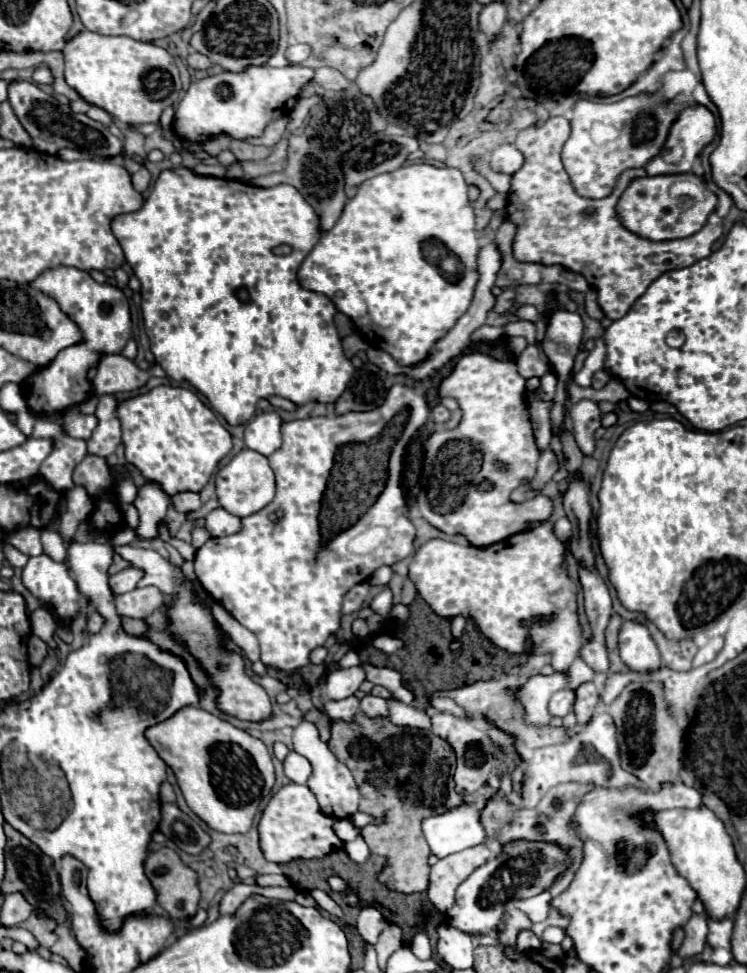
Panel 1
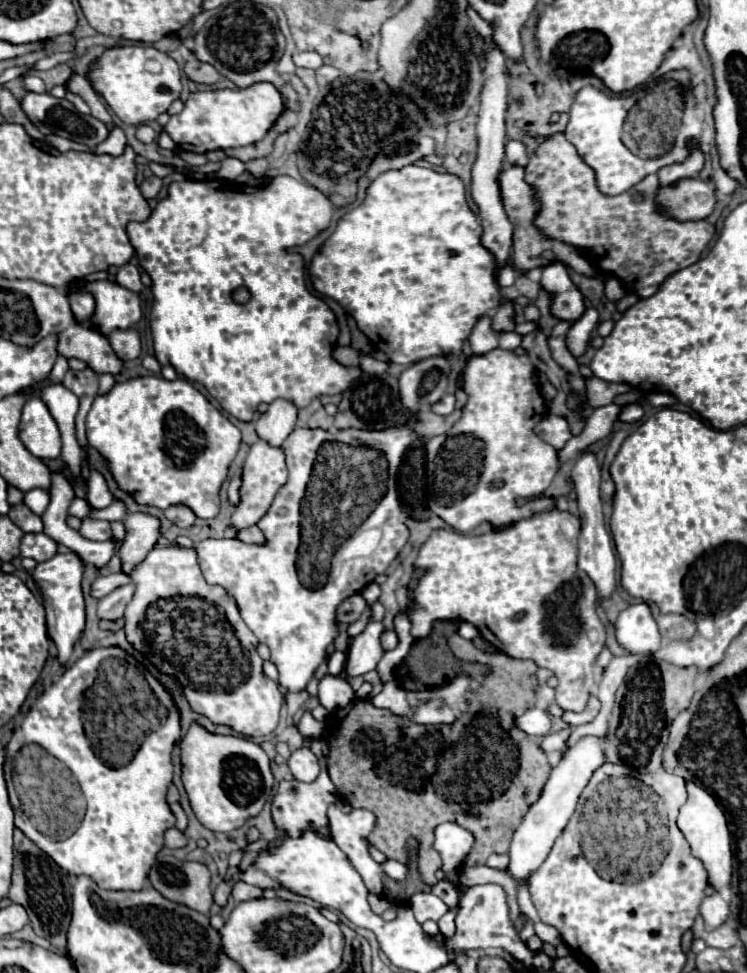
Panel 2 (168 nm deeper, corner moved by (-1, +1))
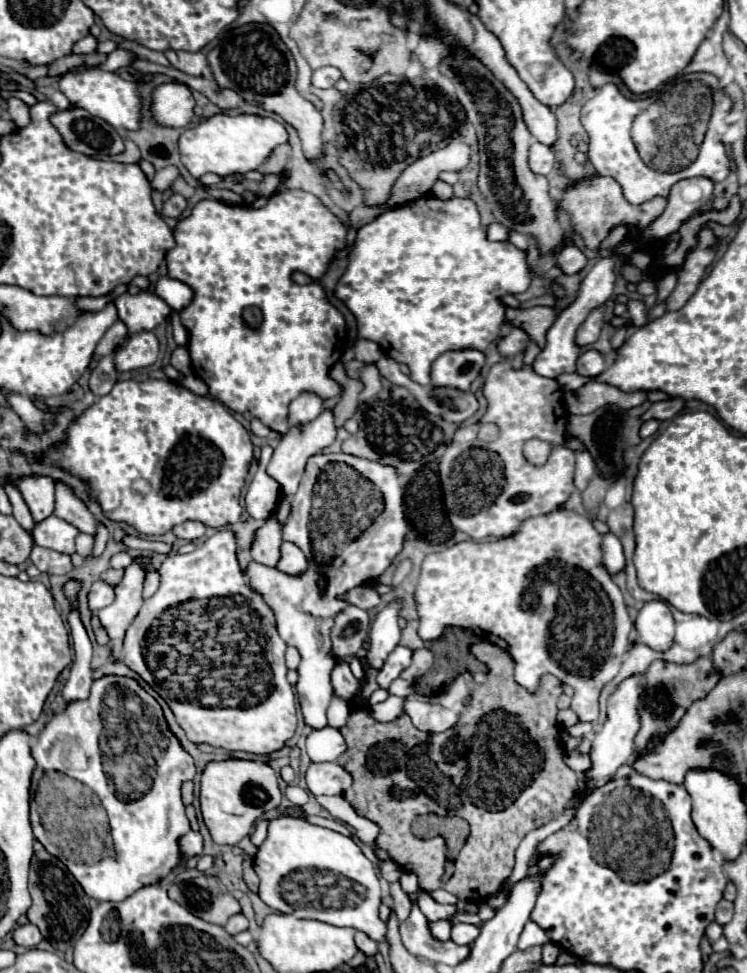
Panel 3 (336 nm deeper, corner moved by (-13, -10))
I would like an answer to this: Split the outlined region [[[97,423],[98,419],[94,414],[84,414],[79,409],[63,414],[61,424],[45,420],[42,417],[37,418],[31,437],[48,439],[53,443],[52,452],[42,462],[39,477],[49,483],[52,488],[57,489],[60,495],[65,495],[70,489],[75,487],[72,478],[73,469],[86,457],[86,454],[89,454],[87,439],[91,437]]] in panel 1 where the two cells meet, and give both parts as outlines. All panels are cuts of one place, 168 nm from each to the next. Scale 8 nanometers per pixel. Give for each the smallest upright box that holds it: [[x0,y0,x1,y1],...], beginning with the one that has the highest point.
[[61,410,98,440],[31,417,89,495]]

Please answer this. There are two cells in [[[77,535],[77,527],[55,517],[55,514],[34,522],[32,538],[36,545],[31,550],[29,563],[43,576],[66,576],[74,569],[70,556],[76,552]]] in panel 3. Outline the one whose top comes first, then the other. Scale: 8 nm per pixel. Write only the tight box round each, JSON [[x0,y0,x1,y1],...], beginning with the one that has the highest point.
[[32,514,79,556],[29,544,72,577]]

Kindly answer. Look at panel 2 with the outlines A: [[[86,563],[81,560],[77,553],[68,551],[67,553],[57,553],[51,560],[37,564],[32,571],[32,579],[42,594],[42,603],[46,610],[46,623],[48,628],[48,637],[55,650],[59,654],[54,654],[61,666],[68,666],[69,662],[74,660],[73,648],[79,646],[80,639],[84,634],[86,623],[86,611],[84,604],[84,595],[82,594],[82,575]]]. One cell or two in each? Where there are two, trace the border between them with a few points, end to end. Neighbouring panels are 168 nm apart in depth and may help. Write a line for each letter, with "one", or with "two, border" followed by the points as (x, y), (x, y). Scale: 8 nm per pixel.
A: one

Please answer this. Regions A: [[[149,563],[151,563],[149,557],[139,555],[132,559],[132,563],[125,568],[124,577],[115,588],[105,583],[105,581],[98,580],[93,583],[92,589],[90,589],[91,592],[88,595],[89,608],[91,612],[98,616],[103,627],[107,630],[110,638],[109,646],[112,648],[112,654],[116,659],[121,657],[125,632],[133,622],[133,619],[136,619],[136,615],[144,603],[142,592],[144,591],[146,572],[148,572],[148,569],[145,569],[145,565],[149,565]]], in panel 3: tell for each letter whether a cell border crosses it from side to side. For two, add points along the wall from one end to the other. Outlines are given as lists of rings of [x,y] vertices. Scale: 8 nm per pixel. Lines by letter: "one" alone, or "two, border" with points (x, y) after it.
A: two, border (114, 588), (113, 601), (95, 613)

